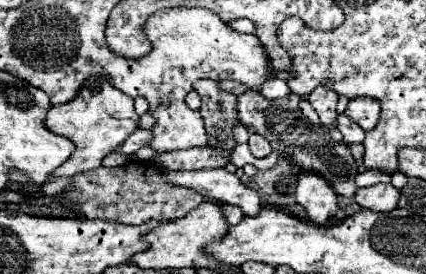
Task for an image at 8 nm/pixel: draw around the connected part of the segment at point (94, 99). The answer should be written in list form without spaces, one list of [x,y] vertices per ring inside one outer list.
[[[90,75],[72,101],[54,105],[46,115],[50,131],[68,137],[76,145],[74,157],[70,157],[58,171],[54,171],[54,177],[98,169],[102,159],[116,151],[138,129],[138,121],[140,117],[134,111],[134,99],[118,91],[110,83],[110,75]]]

